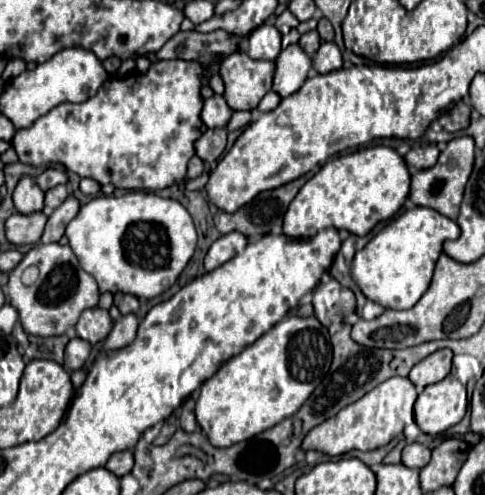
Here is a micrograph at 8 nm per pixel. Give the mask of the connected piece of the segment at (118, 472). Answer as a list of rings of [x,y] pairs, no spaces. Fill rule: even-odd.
[[[120,451],[120,453],[114,453],[108,463],[106,463],[106,469],[112,471],[116,477],[122,477],[126,473],[130,473],[134,467],[134,455],[132,451]]]

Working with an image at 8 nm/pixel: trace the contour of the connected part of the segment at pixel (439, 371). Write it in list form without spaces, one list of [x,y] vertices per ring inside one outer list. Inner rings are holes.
[[[440,349],[420,363],[416,363],[408,375],[408,379],[416,385],[418,391],[422,391],[426,385],[442,381],[452,369],[452,351],[450,349]]]

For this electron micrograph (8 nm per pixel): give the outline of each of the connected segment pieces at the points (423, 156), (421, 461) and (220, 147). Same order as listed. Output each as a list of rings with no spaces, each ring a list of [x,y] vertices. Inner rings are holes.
[[[416,145],[416,147],[412,147],[412,149],[408,151],[408,155],[404,157],[404,161],[406,161],[408,167],[428,169],[428,167],[432,167],[432,165],[436,163],[438,153],[440,153],[440,151],[438,151],[436,145],[426,145],[426,147]]]
[[[412,443],[402,449],[402,463],[406,467],[422,469],[424,465],[428,465],[428,461],[430,461],[430,449],[422,443]]]
[[[206,129],[194,143],[196,155],[204,163],[214,163],[224,153],[226,147],[226,129]]]

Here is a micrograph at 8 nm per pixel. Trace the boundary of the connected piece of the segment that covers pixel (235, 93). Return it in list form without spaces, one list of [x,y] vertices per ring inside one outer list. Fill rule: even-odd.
[[[244,51],[220,61],[220,77],[224,81],[224,99],[232,111],[252,111],[260,99],[272,89],[274,63],[254,61]]]

